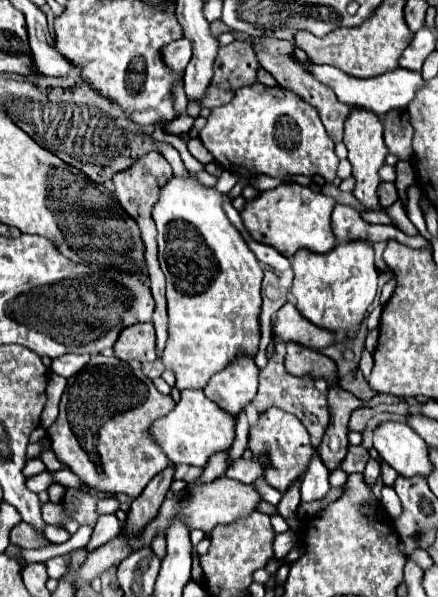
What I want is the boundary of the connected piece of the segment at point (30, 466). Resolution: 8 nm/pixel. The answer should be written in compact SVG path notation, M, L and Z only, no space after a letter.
M29 459L29 461L25 463L25 467L23 467L23 475L25 475L25 477L33 477L33 475L43 473L43 471L45 471L45 465L43 465L43 461L39 461L39 459Z

